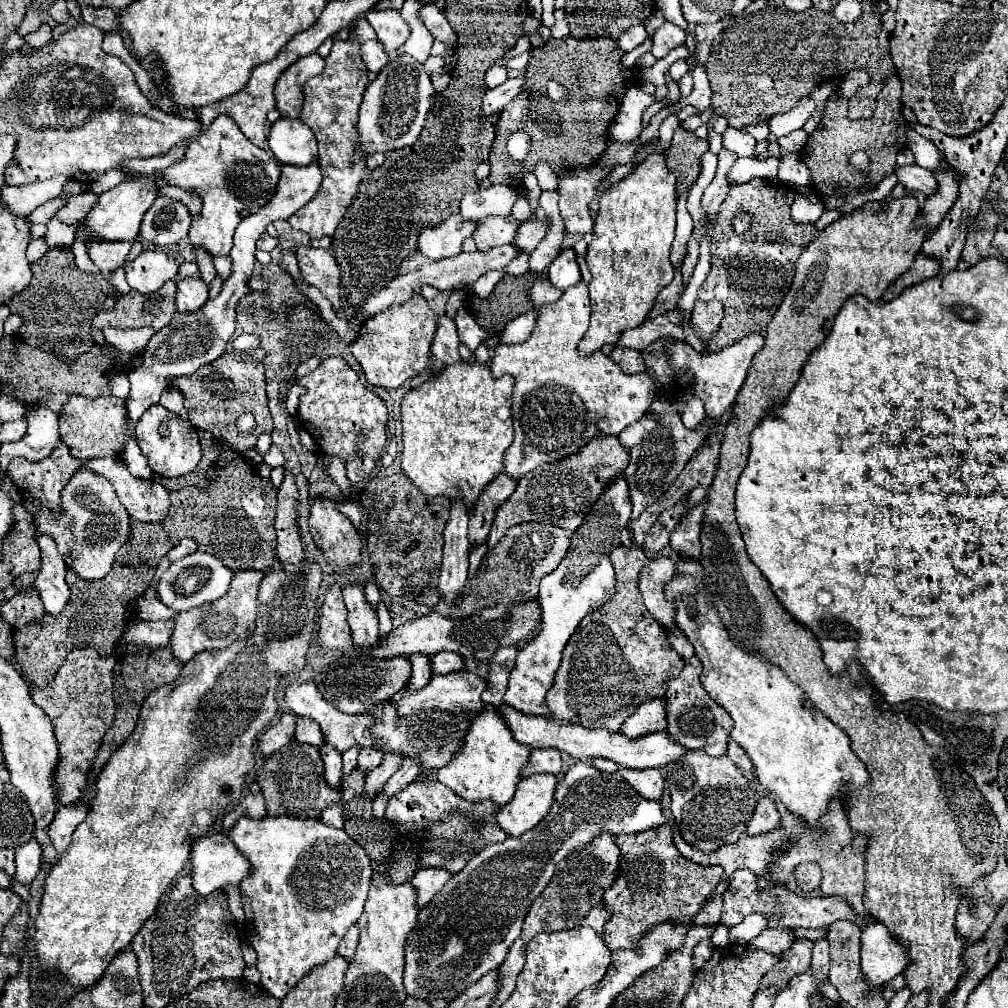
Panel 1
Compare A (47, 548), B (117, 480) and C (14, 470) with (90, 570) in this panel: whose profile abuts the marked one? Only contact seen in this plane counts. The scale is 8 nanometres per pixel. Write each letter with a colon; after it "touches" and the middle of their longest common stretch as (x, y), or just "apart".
A: touches (55, 545)
B: touches (113, 489)
C: touches (61, 498)

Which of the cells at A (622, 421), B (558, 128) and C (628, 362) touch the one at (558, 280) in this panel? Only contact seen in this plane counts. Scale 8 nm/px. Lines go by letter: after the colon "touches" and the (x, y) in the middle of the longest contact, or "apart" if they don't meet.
A: touches (572, 285)
B: apart
C: apart

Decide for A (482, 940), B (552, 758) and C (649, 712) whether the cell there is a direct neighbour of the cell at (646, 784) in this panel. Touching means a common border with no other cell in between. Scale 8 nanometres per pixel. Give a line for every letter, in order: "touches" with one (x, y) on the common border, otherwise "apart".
A: touches (634, 789)
B: apart
C: apart

